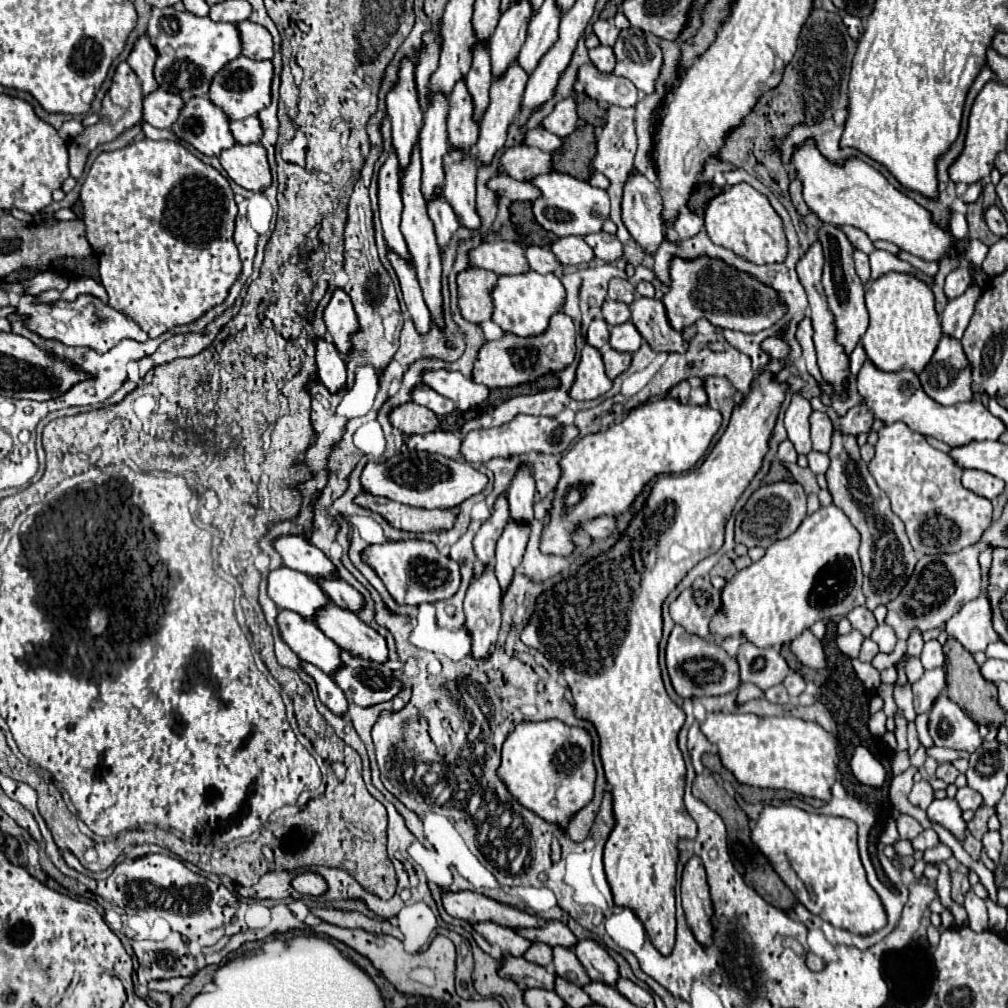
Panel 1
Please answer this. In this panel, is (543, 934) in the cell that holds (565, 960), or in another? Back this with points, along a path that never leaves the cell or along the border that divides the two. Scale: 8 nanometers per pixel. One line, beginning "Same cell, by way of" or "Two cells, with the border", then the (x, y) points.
Two cells, with the border (553, 949), (556, 946), (561, 946), (565, 949), (573, 950)

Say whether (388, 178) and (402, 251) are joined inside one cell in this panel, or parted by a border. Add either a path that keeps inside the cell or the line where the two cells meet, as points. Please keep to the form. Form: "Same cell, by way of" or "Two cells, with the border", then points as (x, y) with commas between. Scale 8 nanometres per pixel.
Same cell, by way of (400, 248)

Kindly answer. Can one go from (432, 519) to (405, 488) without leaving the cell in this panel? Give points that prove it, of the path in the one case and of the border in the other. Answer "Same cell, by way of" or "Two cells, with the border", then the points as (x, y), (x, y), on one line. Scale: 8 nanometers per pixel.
Two cells, with the border (365, 492), (418, 508), (456, 510)

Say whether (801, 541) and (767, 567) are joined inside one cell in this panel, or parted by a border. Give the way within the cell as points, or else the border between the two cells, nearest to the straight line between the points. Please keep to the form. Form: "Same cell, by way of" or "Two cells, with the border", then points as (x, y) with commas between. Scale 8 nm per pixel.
Same cell, by way of (787, 561)

